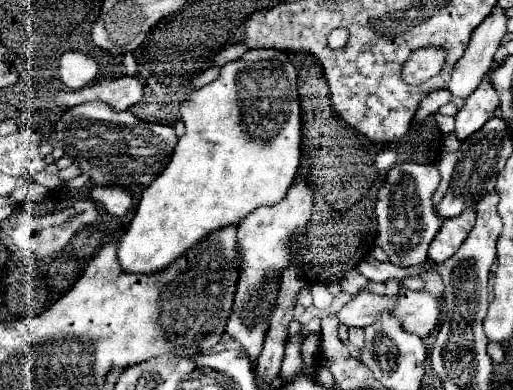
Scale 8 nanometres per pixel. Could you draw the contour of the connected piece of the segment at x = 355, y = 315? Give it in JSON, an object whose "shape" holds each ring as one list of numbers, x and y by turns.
{"shape":[[359,292,349,304,345,304,339,312,337,318,341,324,347,328,367,328,373,324,383,310,393,310,397,304,397,296,379,296,373,292]]}

